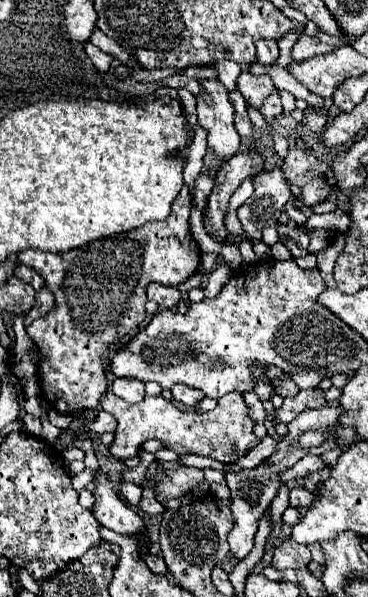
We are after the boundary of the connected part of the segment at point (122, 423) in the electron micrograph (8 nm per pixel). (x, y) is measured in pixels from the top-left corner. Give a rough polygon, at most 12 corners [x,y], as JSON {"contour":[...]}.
{"contour":[[108,392],[118,420],[110,454],[144,440],[176,454],[236,464],[258,446],[240,392],[212,412],[182,412],[164,396],[128,404]]}

